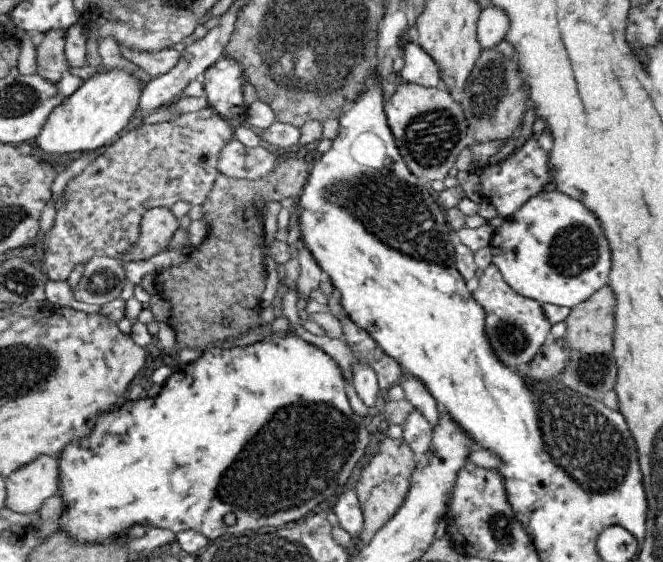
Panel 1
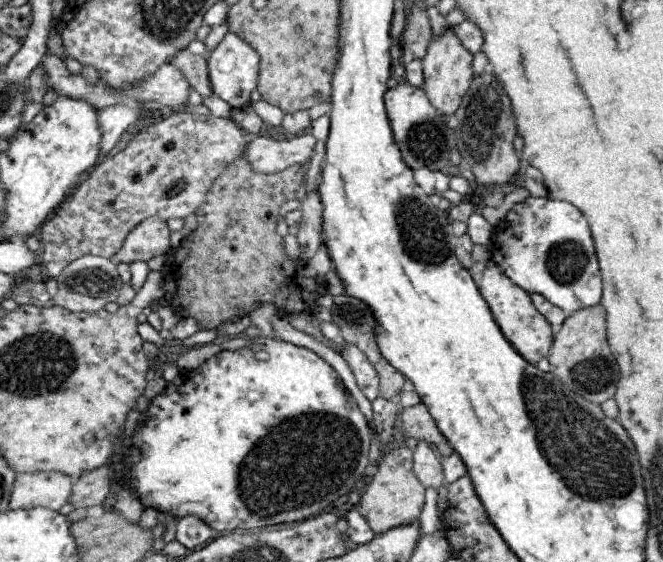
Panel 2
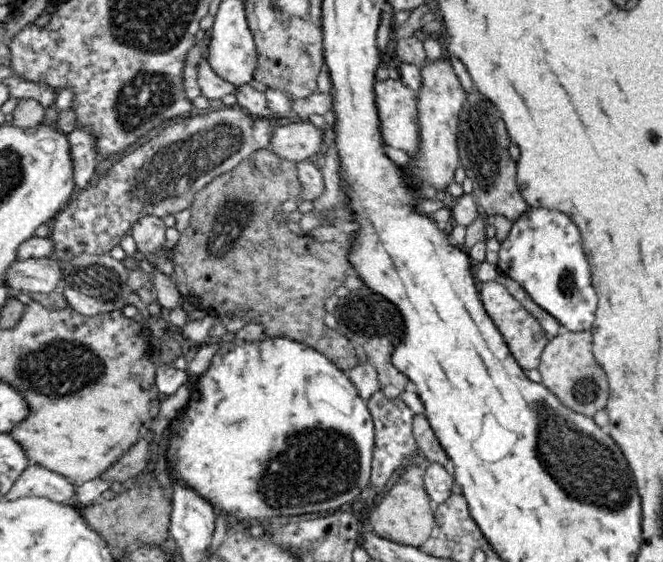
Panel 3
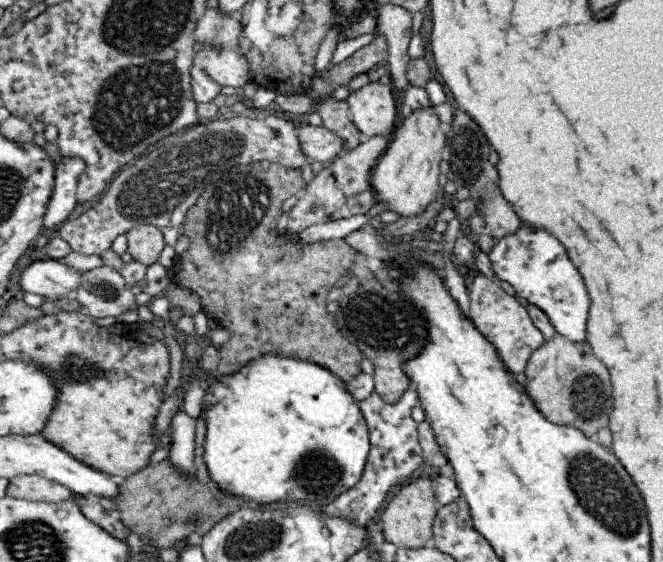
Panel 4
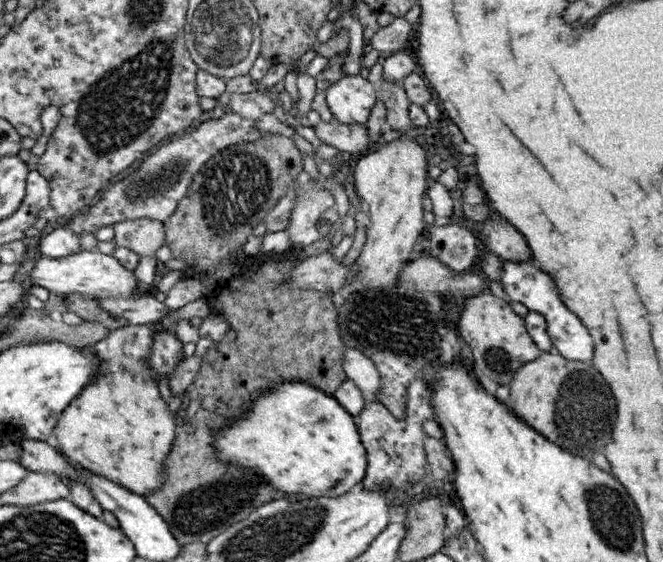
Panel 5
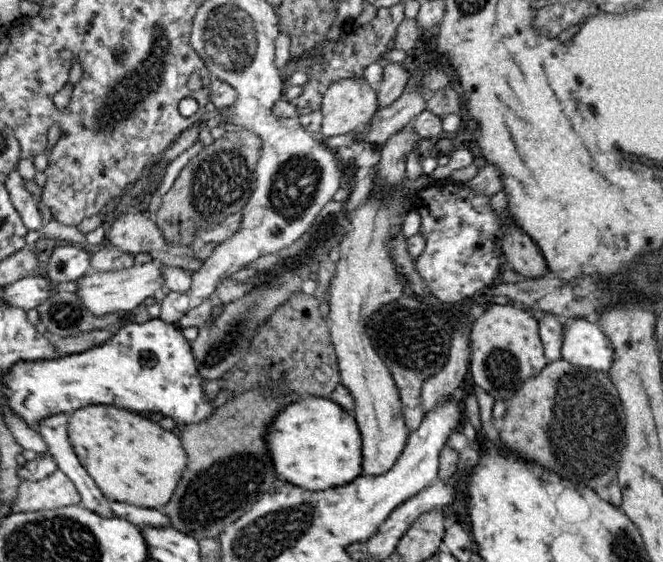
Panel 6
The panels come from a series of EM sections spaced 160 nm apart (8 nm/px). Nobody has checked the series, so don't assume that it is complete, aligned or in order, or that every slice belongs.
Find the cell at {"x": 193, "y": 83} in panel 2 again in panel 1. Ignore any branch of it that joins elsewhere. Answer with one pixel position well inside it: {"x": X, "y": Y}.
{"x": 155, "y": 64}

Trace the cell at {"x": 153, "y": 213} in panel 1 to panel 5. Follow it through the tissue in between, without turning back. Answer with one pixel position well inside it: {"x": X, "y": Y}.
{"x": 144, "y": 237}

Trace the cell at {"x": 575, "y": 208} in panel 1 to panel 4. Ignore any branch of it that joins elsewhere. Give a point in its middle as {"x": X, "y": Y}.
{"x": 533, "y": 262}

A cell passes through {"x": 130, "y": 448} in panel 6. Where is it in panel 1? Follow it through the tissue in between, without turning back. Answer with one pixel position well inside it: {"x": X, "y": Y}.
{"x": 21, "y": 387}

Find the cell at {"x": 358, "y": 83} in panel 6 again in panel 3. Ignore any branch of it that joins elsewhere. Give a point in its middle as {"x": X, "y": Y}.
{"x": 396, "y": 106}

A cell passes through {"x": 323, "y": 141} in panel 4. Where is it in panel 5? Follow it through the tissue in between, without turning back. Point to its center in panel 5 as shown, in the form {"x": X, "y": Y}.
{"x": 348, "y": 139}

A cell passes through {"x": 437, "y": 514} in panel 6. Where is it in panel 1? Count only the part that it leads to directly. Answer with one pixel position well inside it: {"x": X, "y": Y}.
{"x": 385, "y": 480}

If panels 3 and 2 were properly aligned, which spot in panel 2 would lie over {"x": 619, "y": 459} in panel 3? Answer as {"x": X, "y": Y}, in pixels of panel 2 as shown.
{"x": 627, "y": 462}

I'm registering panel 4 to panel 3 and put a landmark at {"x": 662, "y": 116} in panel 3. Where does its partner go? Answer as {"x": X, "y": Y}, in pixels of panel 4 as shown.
{"x": 656, "y": 117}

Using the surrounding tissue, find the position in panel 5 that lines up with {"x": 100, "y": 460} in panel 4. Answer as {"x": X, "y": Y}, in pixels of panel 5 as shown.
{"x": 101, "y": 462}

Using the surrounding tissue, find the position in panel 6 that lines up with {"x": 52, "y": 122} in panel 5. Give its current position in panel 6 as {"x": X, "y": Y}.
{"x": 61, "y": 122}

